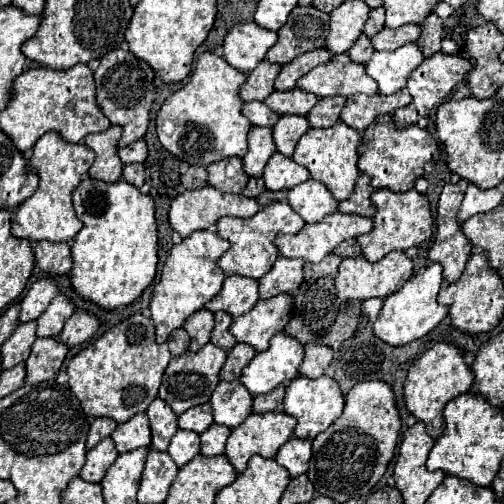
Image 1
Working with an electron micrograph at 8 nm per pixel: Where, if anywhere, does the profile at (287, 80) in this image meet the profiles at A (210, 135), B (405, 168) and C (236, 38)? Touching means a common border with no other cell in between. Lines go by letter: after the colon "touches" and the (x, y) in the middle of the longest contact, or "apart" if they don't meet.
A: apart
B: apart
C: apart

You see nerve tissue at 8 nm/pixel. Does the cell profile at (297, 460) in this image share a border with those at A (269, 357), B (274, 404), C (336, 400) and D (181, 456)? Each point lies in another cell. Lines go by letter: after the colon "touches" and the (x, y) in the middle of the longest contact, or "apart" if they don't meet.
A: apart
B: apart
C: touches (301, 438)
D: apart

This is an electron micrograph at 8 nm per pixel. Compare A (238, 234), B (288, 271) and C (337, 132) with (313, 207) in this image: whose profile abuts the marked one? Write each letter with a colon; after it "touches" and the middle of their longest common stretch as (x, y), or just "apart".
A: touches (296, 211)
B: apart
C: touches (325, 187)

